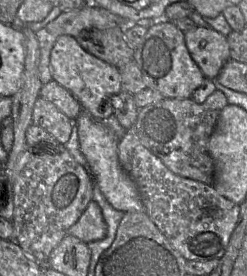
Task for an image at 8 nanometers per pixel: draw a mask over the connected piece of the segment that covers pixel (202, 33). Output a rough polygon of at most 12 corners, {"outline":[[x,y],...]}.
{"outline":[[209,27],[184,34],[205,78],[231,59],[227,37]]}

